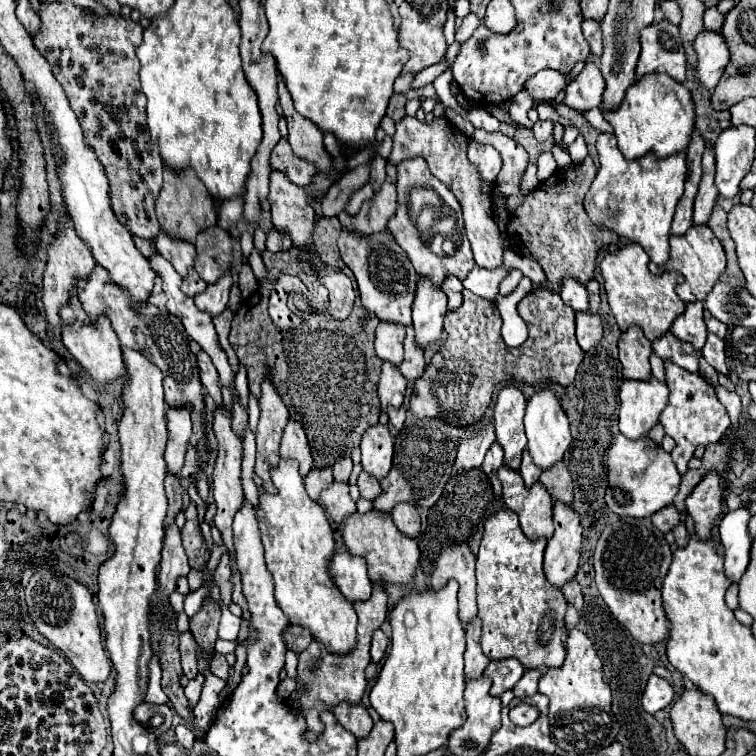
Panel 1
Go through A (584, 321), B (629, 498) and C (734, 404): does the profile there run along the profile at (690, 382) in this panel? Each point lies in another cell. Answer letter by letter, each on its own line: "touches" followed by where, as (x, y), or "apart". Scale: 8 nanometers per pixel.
A: apart
B: touches (675, 464)
C: touches (724, 407)

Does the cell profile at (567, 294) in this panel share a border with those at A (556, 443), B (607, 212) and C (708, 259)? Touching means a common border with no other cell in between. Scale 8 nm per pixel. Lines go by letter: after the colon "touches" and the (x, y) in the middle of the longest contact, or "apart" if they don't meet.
A: apart
B: apart
C: apart

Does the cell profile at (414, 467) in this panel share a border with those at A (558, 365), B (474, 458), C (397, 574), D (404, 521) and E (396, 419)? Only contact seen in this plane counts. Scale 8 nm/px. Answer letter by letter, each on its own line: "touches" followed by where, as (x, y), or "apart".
A: touches (437, 419)
B: touches (456, 452)
C: touches (381, 511)
D: touches (401, 503)
E: touches (400, 430)

